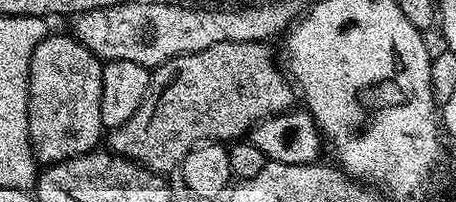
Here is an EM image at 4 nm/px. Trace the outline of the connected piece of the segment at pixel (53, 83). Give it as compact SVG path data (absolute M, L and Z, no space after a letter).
M74 35L47 37L33 50L27 83L27 113L29 114L29 138L31 149L40 165L65 162L92 151L99 139L104 139L105 129L101 122L101 74L103 64Z

